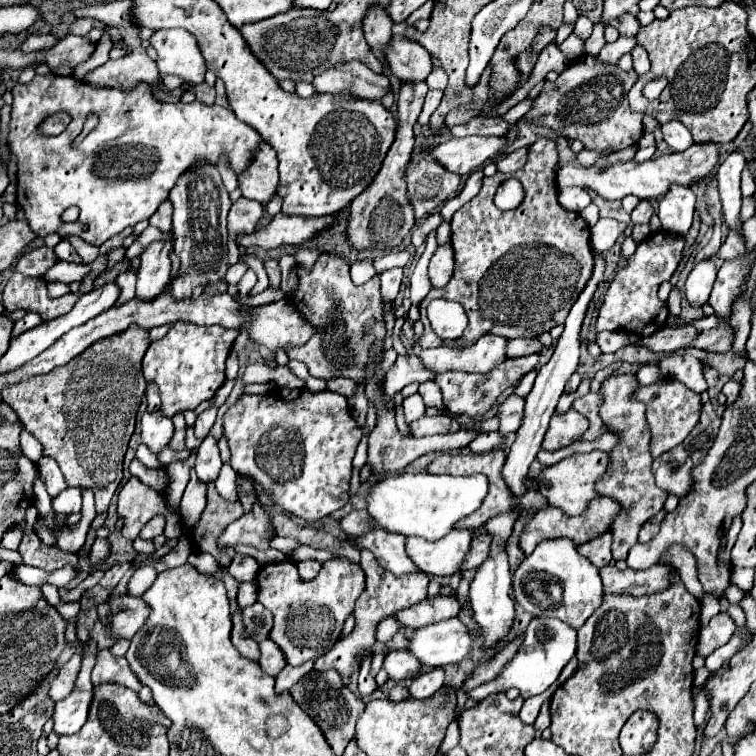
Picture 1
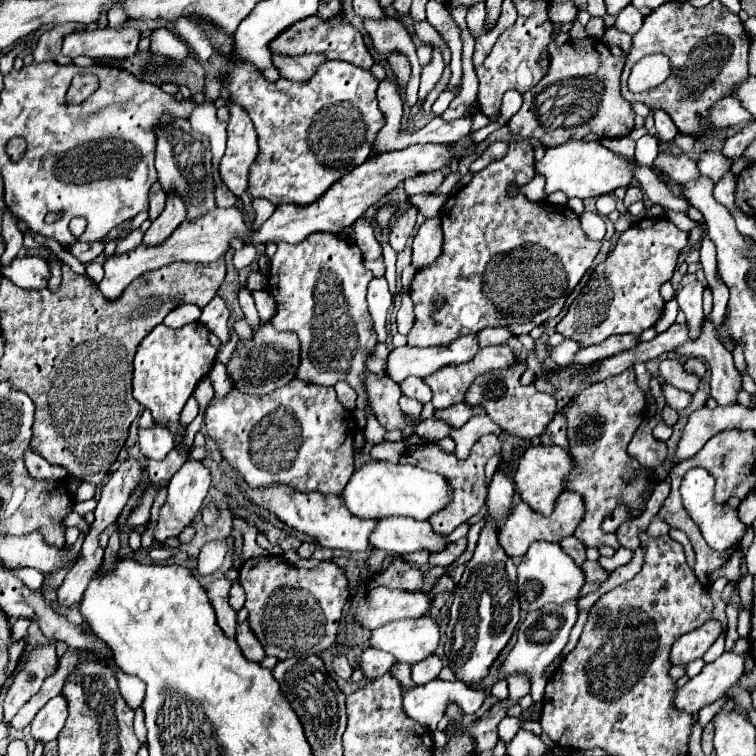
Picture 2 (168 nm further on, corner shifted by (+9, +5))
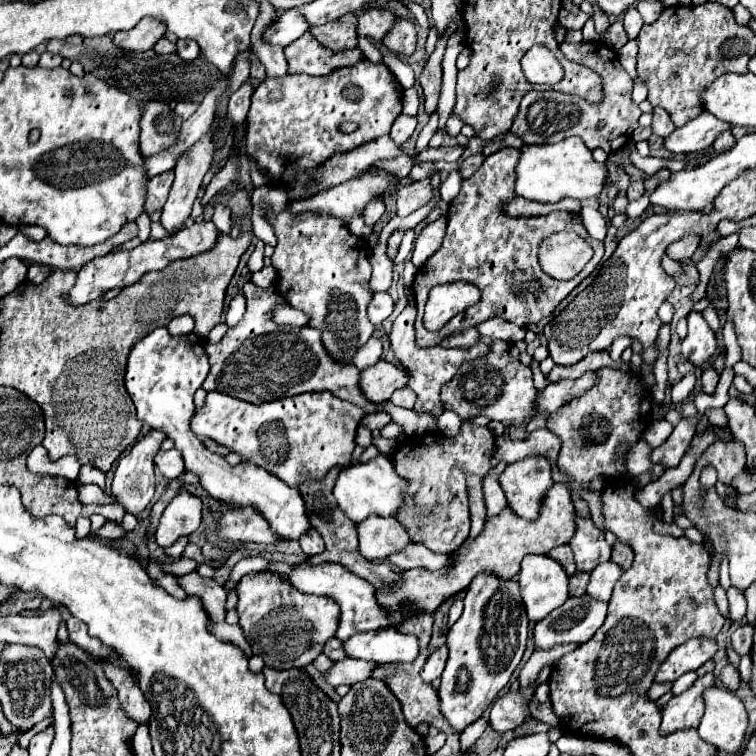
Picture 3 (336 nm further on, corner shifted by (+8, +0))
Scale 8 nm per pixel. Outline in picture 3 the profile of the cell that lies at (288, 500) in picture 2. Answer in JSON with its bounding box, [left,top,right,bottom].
[124,329,312,539]

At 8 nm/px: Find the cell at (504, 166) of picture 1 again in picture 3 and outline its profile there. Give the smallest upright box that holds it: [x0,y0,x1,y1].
[458,155,486,179]

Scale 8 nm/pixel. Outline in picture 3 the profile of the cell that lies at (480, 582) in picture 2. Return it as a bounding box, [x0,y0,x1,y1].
[438,575,528,733]

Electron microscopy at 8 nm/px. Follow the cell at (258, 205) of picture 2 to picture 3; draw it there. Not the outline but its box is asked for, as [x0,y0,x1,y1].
[248,241,264,273]

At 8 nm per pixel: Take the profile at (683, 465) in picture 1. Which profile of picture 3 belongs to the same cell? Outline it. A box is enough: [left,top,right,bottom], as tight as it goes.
[624,441,652,479]

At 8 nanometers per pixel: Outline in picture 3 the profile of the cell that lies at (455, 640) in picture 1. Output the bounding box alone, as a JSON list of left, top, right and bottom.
[342,629,418,665]

